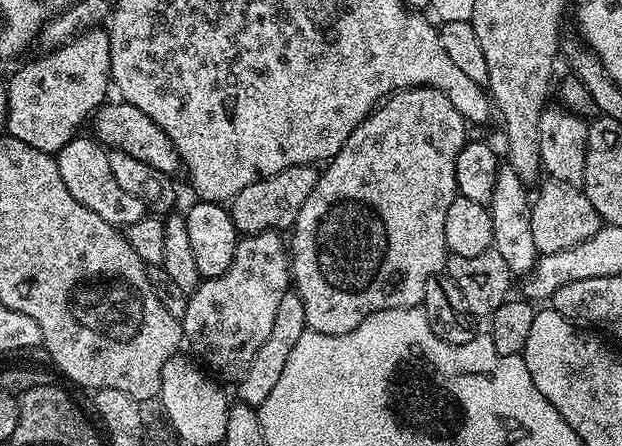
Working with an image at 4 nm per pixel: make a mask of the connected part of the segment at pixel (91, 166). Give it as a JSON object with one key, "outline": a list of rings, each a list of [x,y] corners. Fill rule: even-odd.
{"outline":[[[85,134],[75,136],[56,153],[60,178],[64,186],[68,186],[76,202],[88,206],[92,214],[100,214],[104,222],[114,225],[119,230],[125,229],[126,225],[132,222],[140,222],[140,218],[148,214],[146,205],[140,202],[140,198],[132,198],[132,194],[120,190],[115,176],[112,175],[110,152],[97,140],[86,136]]]}

